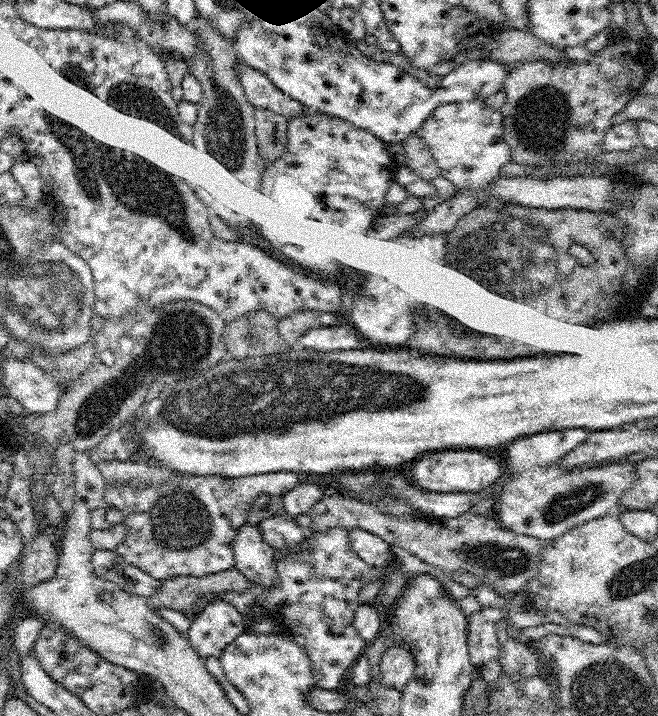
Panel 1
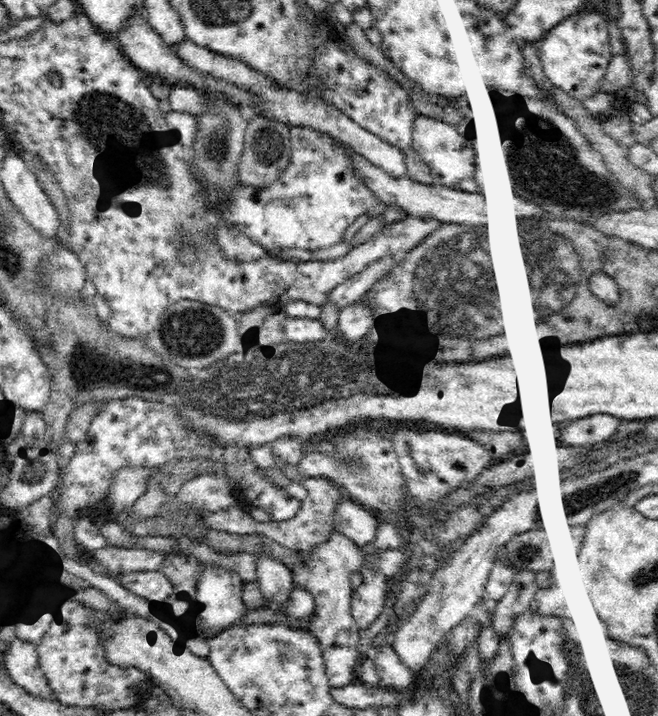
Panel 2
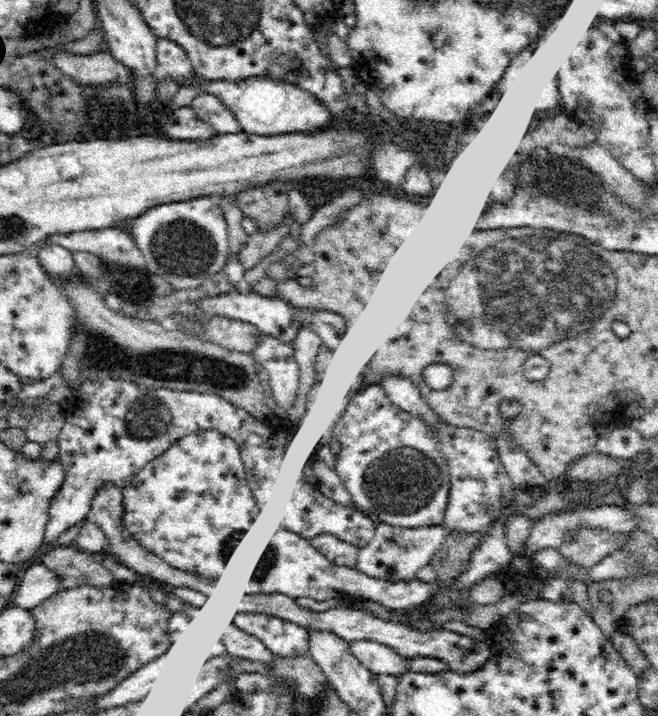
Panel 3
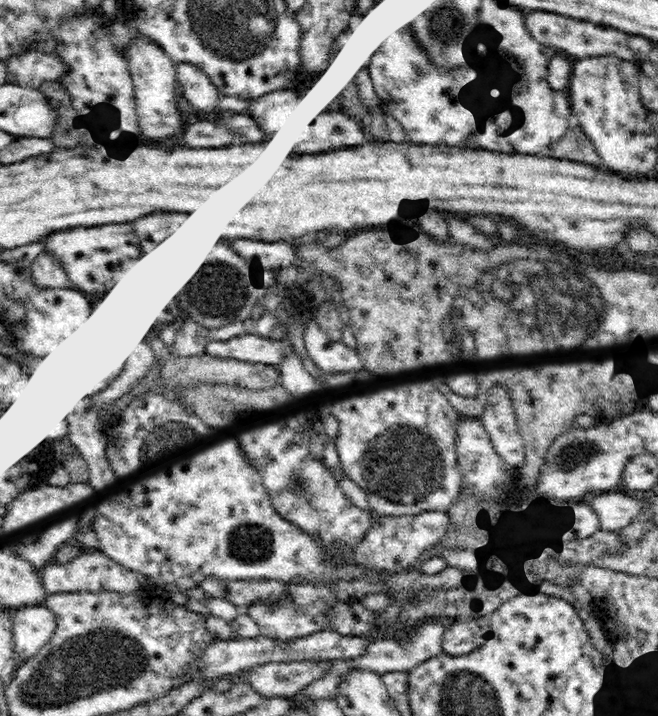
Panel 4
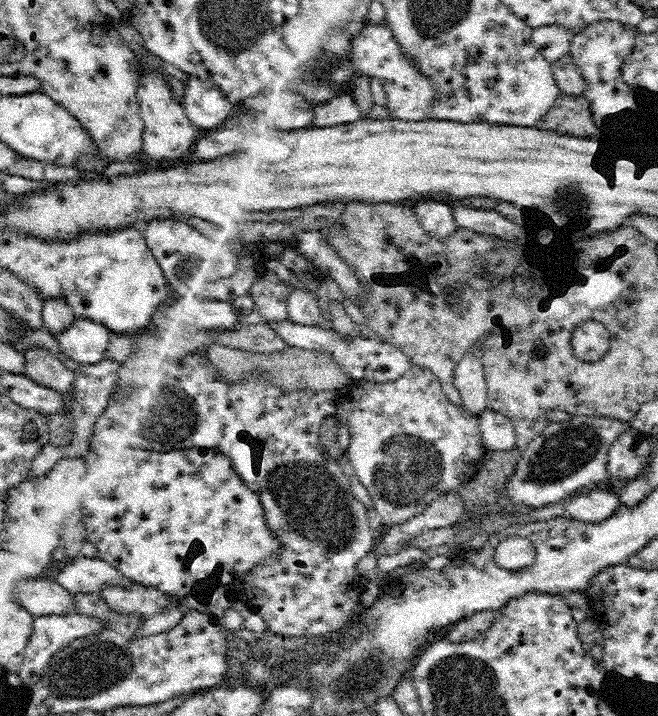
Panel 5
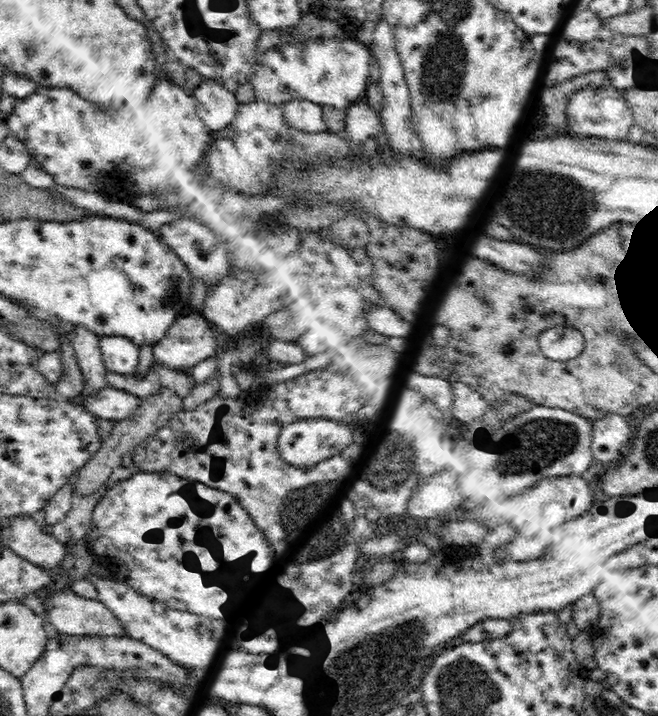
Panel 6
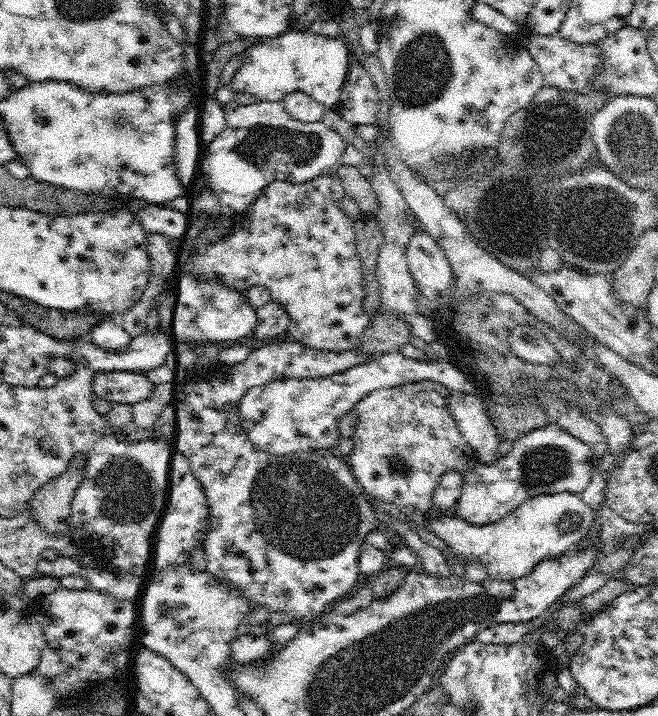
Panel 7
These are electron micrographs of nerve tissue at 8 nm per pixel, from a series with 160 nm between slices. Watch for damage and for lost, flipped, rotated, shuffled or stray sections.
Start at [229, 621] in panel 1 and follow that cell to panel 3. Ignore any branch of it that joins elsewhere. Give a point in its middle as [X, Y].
[191, 506]

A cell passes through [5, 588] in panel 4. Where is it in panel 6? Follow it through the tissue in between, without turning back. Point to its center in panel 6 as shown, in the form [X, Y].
[72, 615]

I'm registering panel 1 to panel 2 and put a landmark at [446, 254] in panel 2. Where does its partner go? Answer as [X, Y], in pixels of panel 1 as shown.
[471, 233]

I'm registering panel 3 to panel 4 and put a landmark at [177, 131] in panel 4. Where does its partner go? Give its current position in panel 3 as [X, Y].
[166, 122]

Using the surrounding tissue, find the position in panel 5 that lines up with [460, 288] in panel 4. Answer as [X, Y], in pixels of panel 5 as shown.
[449, 255]

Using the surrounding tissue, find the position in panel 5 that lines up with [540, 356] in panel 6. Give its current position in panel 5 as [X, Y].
[564, 358]

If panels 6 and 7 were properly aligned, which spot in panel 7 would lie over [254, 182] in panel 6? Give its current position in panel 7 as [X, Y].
[242, 176]

